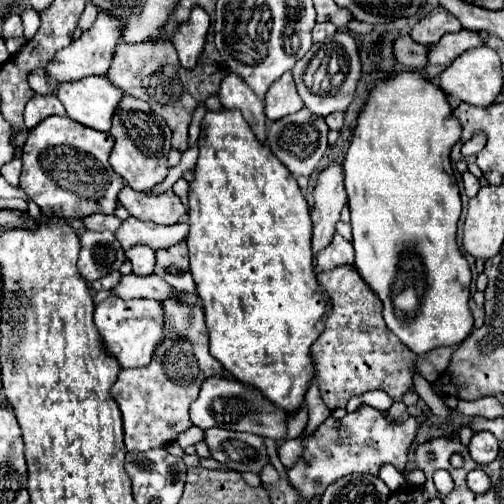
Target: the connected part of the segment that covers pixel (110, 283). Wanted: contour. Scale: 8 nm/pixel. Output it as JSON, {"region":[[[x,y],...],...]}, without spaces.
{"region":[[[108,274],[105,277],[95,281],[92,283],[92,287],[96,292],[102,290],[110,290],[117,285],[120,281],[122,275],[121,274]]]}

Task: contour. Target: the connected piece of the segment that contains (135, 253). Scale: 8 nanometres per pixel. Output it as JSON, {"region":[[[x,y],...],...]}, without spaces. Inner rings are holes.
{"region":[[[139,244],[139,246],[129,248],[125,254],[131,260],[135,274],[139,274],[139,276],[153,274],[153,268],[155,268],[155,252],[151,248]]]}

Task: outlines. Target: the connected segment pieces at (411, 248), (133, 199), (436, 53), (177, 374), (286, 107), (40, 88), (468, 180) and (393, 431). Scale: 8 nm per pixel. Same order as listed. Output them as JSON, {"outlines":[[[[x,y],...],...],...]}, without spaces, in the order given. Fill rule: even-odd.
{"outlines":[[[[377,72],[381,74],[381,78],[375,82],[375,86],[371,88],[369,96],[367,96],[367,102],[363,104],[359,116],[357,116],[357,126],[355,126],[355,132],[351,136],[351,142],[349,142],[349,148],[347,148],[347,154],[345,154],[345,160],[343,160],[343,172],[345,172],[345,190],[347,190],[347,204],[349,204],[349,210],[351,210],[351,226],[353,226],[353,248],[355,248],[355,268],[359,270],[361,278],[369,284],[369,288],[381,298],[383,302],[383,318],[385,318],[385,324],[389,326],[389,330],[417,356],[421,354],[427,354],[431,352],[433,348],[439,348],[439,346],[457,346],[461,344],[467,334],[471,332],[473,328],[473,316],[469,312],[469,286],[471,286],[471,270],[469,270],[469,264],[465,260],[465,256],[459,252],[457,244],[455,244],[455,236],[457,236],[457,220],[461,216],[461,198],[459,198],[459,190],[457,190],[457,184],[455,184],[455,174],[453,174],[453,166],[451,166],[451,148],[459,142],[461,138],[461,130],[463,126],[455,120],[455,114],[453,114],[453,108],[449,106],[447,102],[447,94],[435,86],[433,82],[429,82],[427,78],[423,78],[419,72],[393,72],[393,74],[387,74],[387,72]],[[405,282],[421,282],[419,286],[423,286],[423,292],[419,292],[419,308],[415,312],[415,316],[411,320],[399,320],[395,316],[395,308],[393,308],[393,296],[397,294],[397,290],[401,290],[401,286],[405,288]]],[[[125,186],[119,192],[119,202],[129,210],[131,216],[139,220],[151,220],[155,224],[177,224],[187,216],[185,206],[171,190],[159,196],[151,196],[147,192],[135,192]]],[[[461,30],[461,32],[453,32],[453,34],[445,34],[435,46],[429,48],[429,62],[425,66],[425,72],[429,78],[441,74],[457,56],[461,56],[463,52],[483,46],[483,38],[479,32],[469,32],[469,30]]],[[[165,300],[165,342],[157,348],[153,360],[145,368],[121,370],[117,382],[111,388],[111,396],[117,400],[123,414],[125,446],[129,452],[147,452],[153,448],[165,448],[181,432],[193,424],[189,420],[189,406],[197,400],[199,388],[205,378],[223,376],[225,368],[209,352],[209,334],[205,328],[205,314],[201,306],[189,306],[175,300]],[[193,378],[193,380],[175,380]]],[[[285,72],[267,90],[265,114],[273,122],[273,120],[279,120],[279,118],[283,118],[287,114],[299,112],[301,108],[303,108],[303,100],[297,94],[297,88],[293,84],[293,76],[291,76],[291,72]]],[[[35,70],[31,72],[29,76],[29,82],[31,82],[31,88],[37,92],[37,94],[55,94],[59,84],[53,84],[51,86],[51,80],[47,80],[47,72],[45,70]]],[[[465,172],[463,174],[463,186],[465,186],[465,194],[469,196],[469,198],[475,198],[477,196],[477,192],[479,192],[479,180],[471,174],[471,172]]],[[[361,406],[341,420],[329,416],[303,444],[305,452],[291,468],[287,468],[287,476],[291,484],[301,492],[301,500],[309,502],[313,496],[321,498],[325,488],[345,474],[377,474],[379,466],[385,462],[393,464],[397,470],[403,470],[407,462],[407,450],[415,438],[417,424],[419,418],[407,418],[405,422],[387,424],[383,412],[371,406]]]]}

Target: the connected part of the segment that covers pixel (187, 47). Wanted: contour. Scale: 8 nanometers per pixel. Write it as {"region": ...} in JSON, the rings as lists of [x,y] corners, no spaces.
{"region":[[[193,8],[191,10],[191,18],[187,22],[183,22],[179,26],[179,30],[171,36],[177,54],[179,54],[179,62],[185,68],[193,68],[203,44],[205,44],[205,34],[209,30],[209,16],[203,8]]]}

